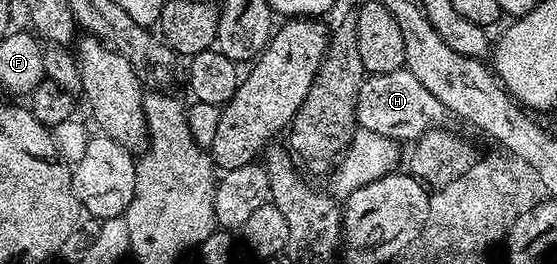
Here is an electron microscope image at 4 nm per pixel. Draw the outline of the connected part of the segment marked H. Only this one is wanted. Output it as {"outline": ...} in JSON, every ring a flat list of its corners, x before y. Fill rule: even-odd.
{"outline":[[406,68,397,72,368,75,360,88,355,110,360,129,377,132,396,142,418,141,429,130,440,129,451,114,445,104]]}

